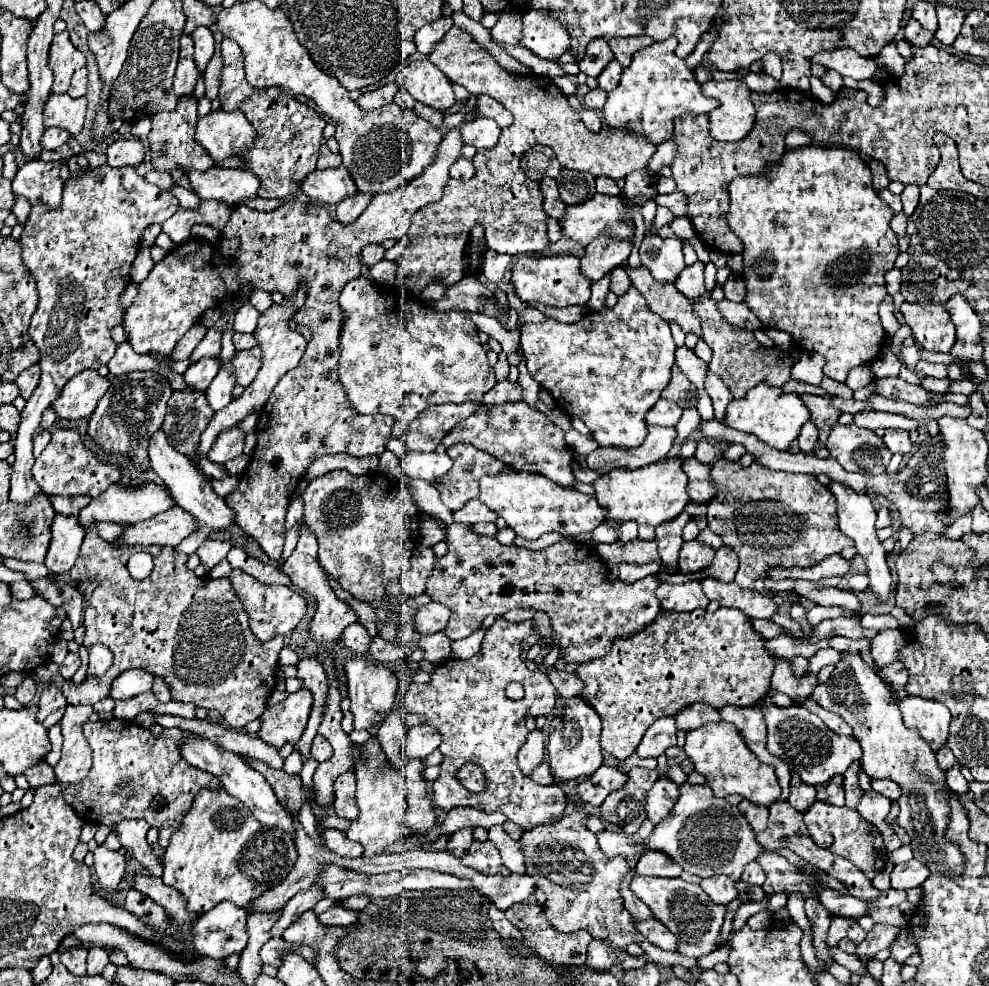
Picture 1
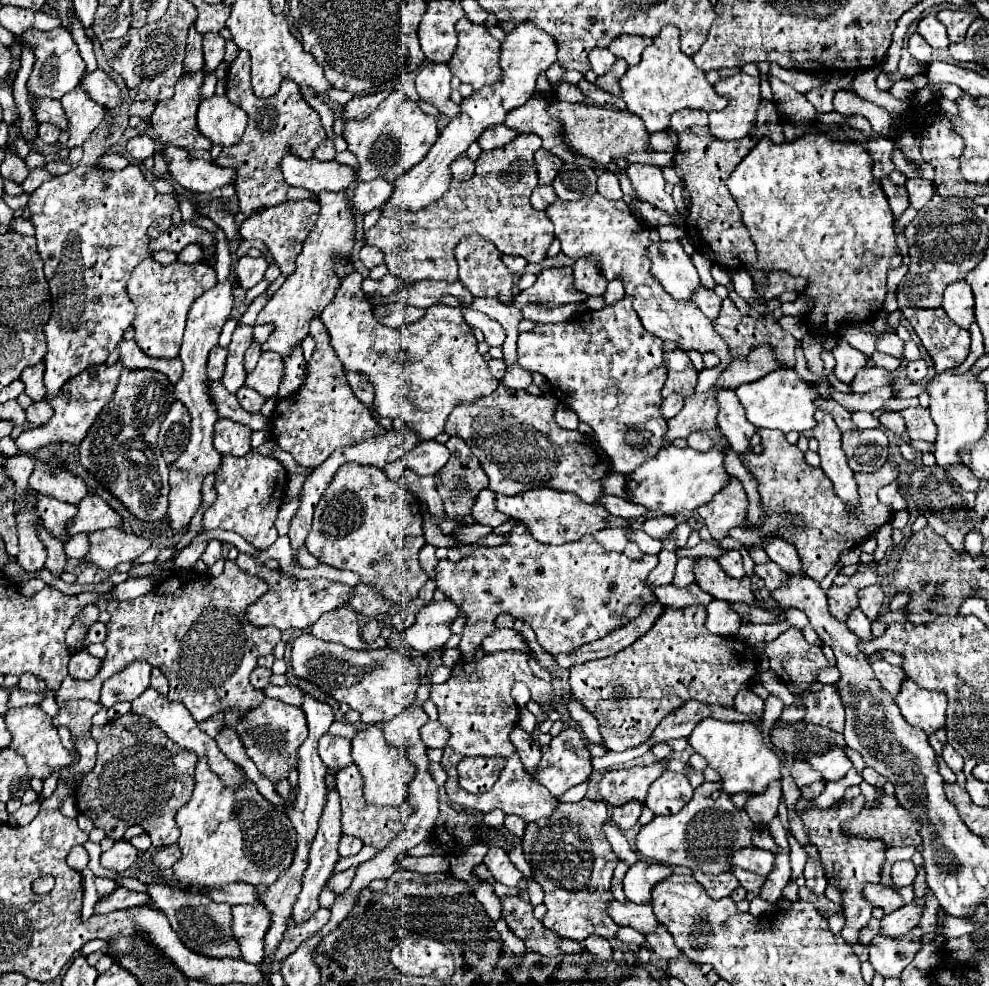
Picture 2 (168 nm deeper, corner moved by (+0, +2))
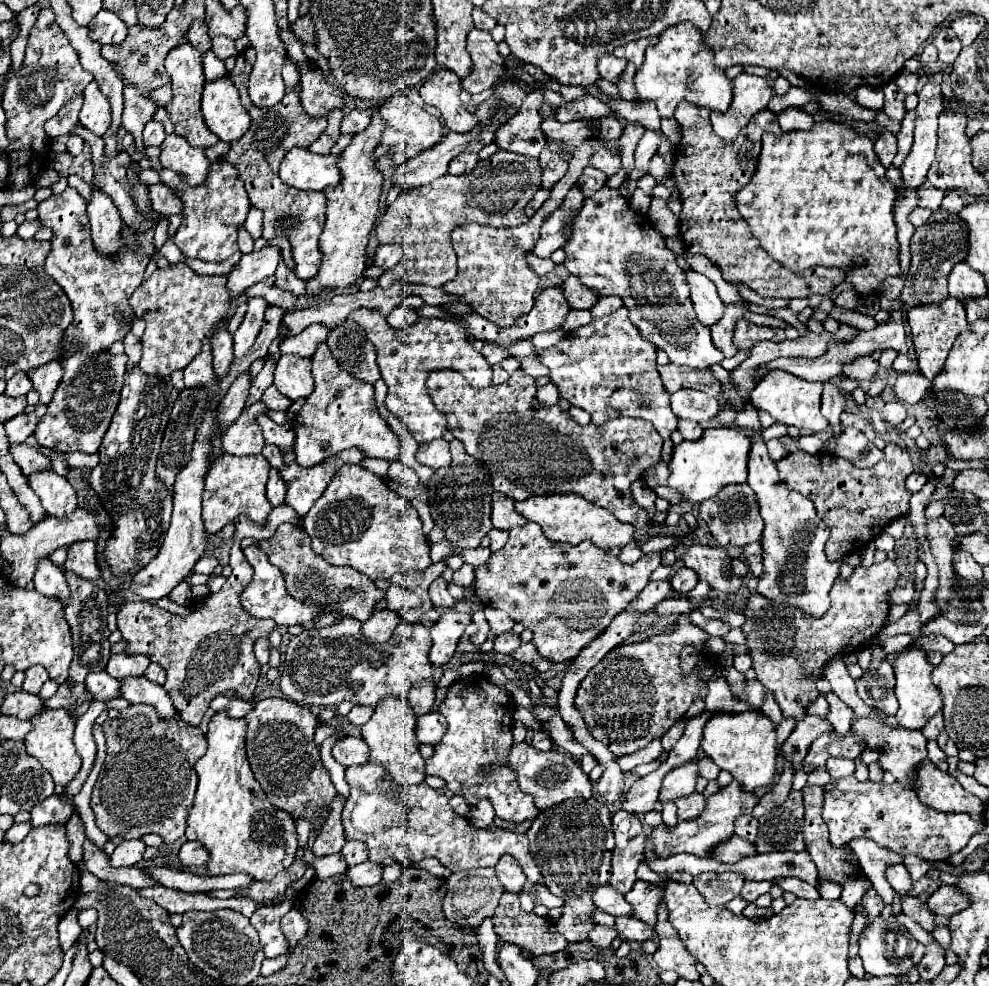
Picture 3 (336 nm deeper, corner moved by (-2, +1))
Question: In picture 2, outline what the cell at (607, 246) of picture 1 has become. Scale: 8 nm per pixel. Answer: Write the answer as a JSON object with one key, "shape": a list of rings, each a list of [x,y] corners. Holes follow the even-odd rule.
{"shape":[[[577,259],[573,265],[573,287],[577,291],[583,291],[587,295],[603,295],[607,281],[601,279],[599,271],[595,271],[595,263],[591,263],[589,259]]]}

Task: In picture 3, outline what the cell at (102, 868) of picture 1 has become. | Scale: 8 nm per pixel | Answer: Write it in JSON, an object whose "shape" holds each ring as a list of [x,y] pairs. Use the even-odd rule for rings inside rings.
{"shape":[[[125,840],[111,854],[111,864],[115,868],[135,866],[143,858],[143,852],[145,852],[145,844],[141,840]]]}

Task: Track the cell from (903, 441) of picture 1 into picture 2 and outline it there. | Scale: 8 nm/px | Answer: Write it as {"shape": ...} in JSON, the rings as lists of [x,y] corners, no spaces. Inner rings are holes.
{"shape":[[[887,411],[879,417],[879,421],[893,433],[893,435],[901,435],[905,431],[905,421],[901,417],[901,413],[897,411]]]}

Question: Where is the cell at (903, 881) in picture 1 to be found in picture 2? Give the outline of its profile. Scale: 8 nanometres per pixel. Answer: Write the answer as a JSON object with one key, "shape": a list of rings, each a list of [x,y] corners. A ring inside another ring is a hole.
{"shape":[[[899,861],[899,863],[893,865],[891,877],[893,877],[893,883],[895,883],[897,887],[911,885],[913,879],[915,879],[915,875],[917,875],[917,869],[915,869],[913,861]]]}

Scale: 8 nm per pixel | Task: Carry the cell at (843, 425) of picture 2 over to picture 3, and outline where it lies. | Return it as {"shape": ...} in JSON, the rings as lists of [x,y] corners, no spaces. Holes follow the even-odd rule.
{"shape":[[[843,412],[843,414],[841,414],[841,426],[843,426],[843,428],[855,426],[855,428],[859,428],[863,434],[867,434],[869,440],[875,440],[875,438],[877,438],[877,432],[873,430],[873,426],[871,426],[861,414],[849,414],[849,412]]]}

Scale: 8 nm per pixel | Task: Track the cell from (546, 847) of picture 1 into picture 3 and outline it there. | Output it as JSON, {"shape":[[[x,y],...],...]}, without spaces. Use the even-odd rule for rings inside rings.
{"shape":[[[595,798],[589,800],[567,800],[561,806],[543,810],[531,824],[529,832],[529,850],[541,868],[543,882],[547,888],[565,900],[563,914],[555,922],[555,928],[567,938],[567,942],[587,940],[587,932],[595,928],[593,912],[595,904],[591,892],[595,886],[589,884],[589,878],[609,878],[611,872],[611,846],[615,846],[613,828],[611,828],[611,810]]]}

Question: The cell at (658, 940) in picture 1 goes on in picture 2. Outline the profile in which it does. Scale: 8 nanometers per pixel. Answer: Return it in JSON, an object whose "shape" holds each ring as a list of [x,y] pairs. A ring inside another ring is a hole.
{"shape":[[[613,899],[607,907],[607,913],[617,925],[633,927],[639,933],[651,933],[659,927],[659,921],[655,919],[651,905],[635,905],[631,901],[619,903]]]}

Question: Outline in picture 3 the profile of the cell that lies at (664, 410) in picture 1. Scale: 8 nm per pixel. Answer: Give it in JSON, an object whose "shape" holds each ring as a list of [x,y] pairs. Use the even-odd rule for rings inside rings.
{"shape":[[[683,388],[671,394],[671,408],[679,420],[693,420],[693,422],[709,422],[719,408],[717,398],[711,398],[699,390]]]}

